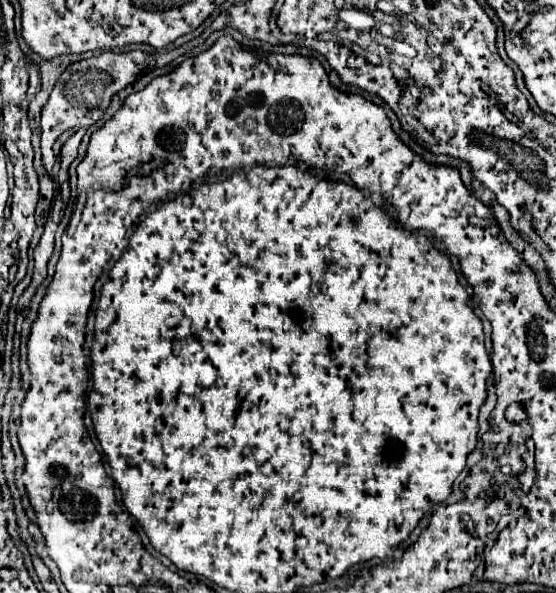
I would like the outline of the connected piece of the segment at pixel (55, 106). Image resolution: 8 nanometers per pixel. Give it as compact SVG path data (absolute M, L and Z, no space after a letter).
M104 52L100 56L92 56L86 60L78 60L74 64L70 64L64 74L58 78L46 106L42 108L42 118L40 118L40 130L42 130L42 154L58 154L60 158L60 170L58 170L58 178L56 178L56 194L52 200L52 208L50 208L50 216L44 228L44 236L38 242L36 250L34 250L34 276L32 276L32 284L40 284L46 278L46 266L48 260L52 256L54 250L54 232L60 224L62 212L66 208L66 202L70 198L70 188L68 188L68 166L74 162L74 158L78 156L78 146L86 134L86 130L102 118L102 114L106 112L106 108L110 106L112 98L124 90L126 86L134 84L146 68L150 68L152 58L142 54L142 52L124 52L124 54L112 54L112 52Z

